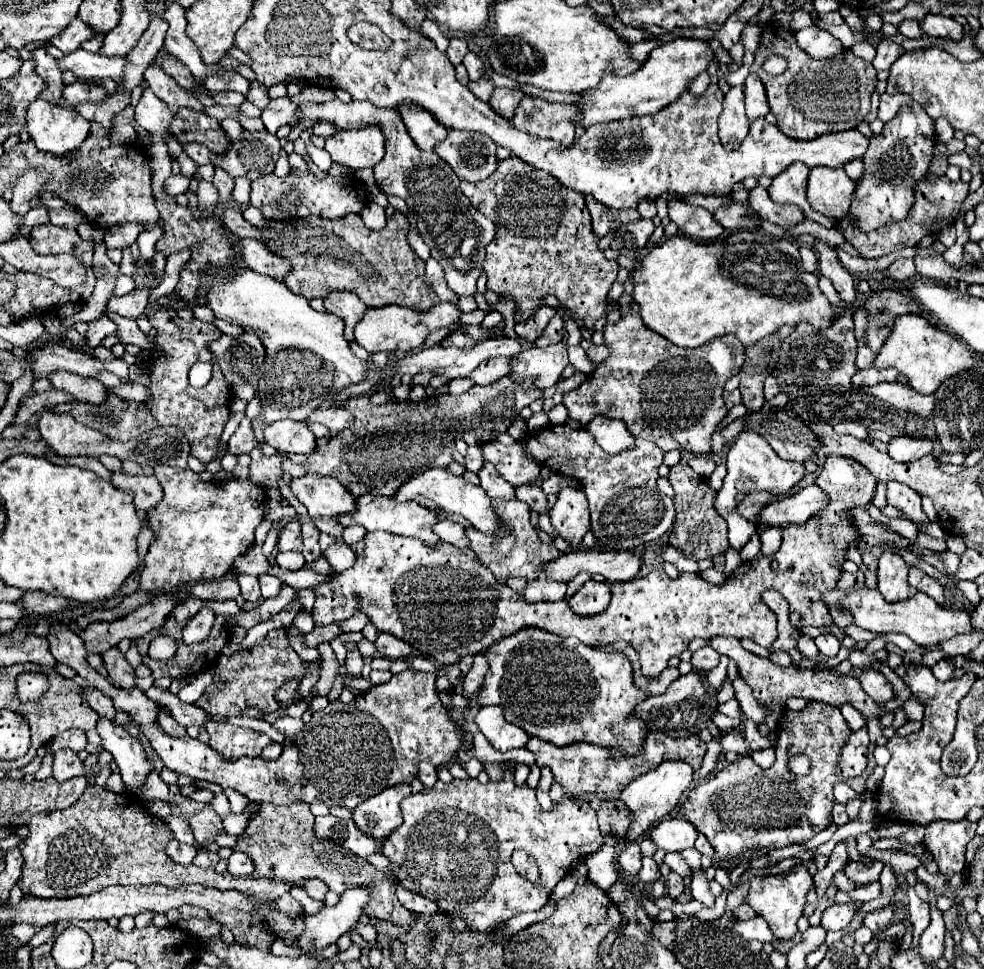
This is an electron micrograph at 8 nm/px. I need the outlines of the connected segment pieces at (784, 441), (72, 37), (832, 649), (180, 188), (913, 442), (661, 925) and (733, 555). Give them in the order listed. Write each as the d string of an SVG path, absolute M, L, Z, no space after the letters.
M758 411L748 413L744 431L758 433L778 457L788 461L816 461L818 441L808 425L792 411Z
M74 19L60 35L56 35L56 39L50 39L50 43L60 49L62 53L72 53L76 49L80 49L80 45L84 41L88 41L94 35L92 29L88 29L88 25L84 25L80 19Z
M824 633L824 635L816 637L814 641L816 641L816 647L820 649L820 653L824 657L834 657L838 653L838 649L840 649L840 641L830 633Z
M170 175L164 181L164 193L170 195L170 197L176 197L180 193L186 193L188 191L188 183L190 183L190 179L184 177L184 175Z
M892 437L888 441L888 455L898 463L916 461L934 449L934 439L912 439L912 437Z
M652 919L652 921L654 921L654 931L656 931L654 935L670 949L672 947L672 941L674 941L672 935L674 935L674 927L676 925L672 921L658 921L658 919Z
M728 547L728 551L726 551L724 555L726 555L726 569L724 569L724 573L726 573L726 575L732 575L732 571L742 563L742 559L740 559L740 551Z

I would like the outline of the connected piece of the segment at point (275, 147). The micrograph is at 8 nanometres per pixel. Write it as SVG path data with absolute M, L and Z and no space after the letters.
M248 131L232 141L230 149L224 155L216 155L212 165L222 167L232 177L246 177L250 181L260 175L268 175L274 171L280 155L280 139L276 133L264 131Z

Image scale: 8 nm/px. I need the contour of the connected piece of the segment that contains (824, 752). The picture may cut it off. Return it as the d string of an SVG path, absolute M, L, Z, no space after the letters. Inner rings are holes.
M810 701L802 711L784 709L776 735L776 761L770 769L758 767L752 757L740 757L714 777L702 781L682 803L680 815L706 835L714 847L716 861L738 857L752 847L782 849L794 843L802 845L832 823L832 787L839 781L834 767L850 735L840 707ZM796 753L810 757L810 775L796 777L788 771L788 759Z

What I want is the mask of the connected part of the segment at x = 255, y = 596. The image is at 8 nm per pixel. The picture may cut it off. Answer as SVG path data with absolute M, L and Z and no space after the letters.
M240 573L238 575L238 583L240 583L240 589L242 589L242 597L246 599L246 601L252 601L252 603L256 603L256 601L260 601L260 585L258 585L258 577L252 577L252 575L244 575L244 573Z

